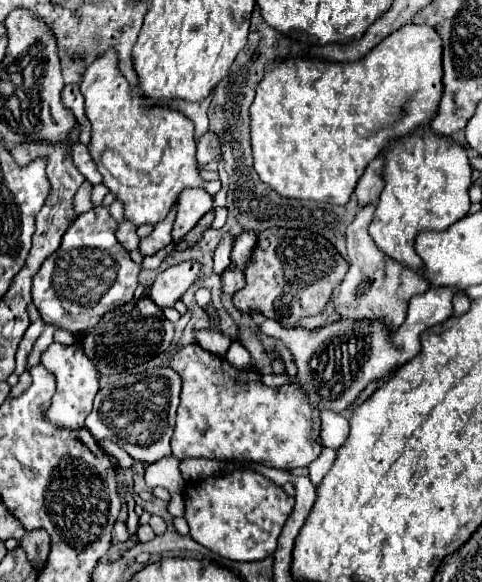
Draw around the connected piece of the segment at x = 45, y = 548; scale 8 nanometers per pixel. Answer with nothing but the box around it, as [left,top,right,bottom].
[22,530,50,566]

